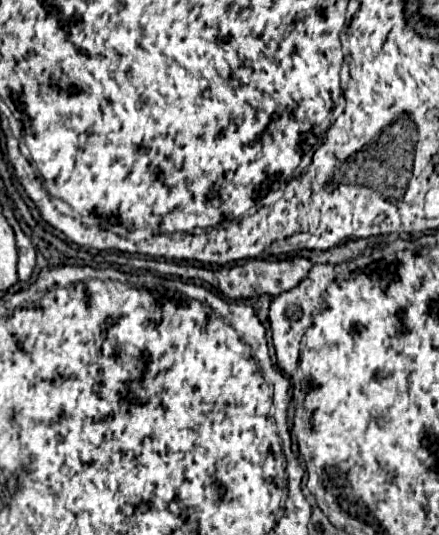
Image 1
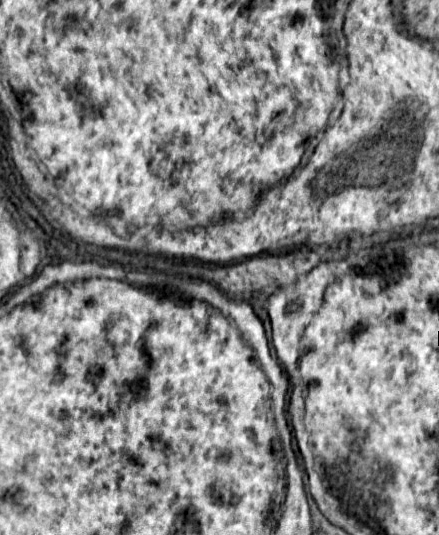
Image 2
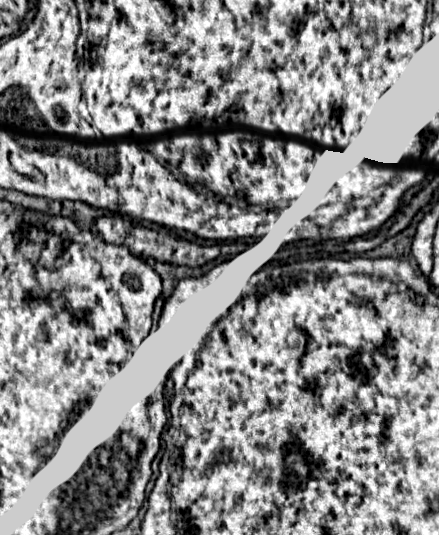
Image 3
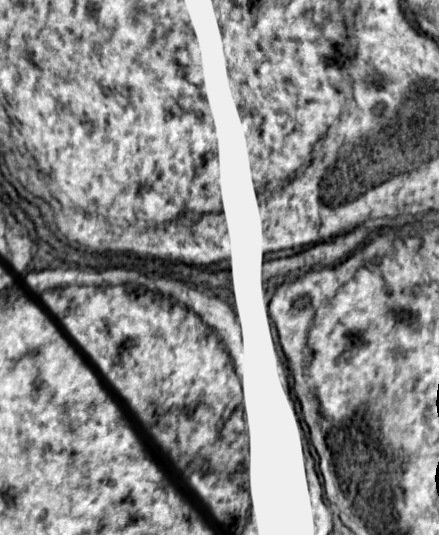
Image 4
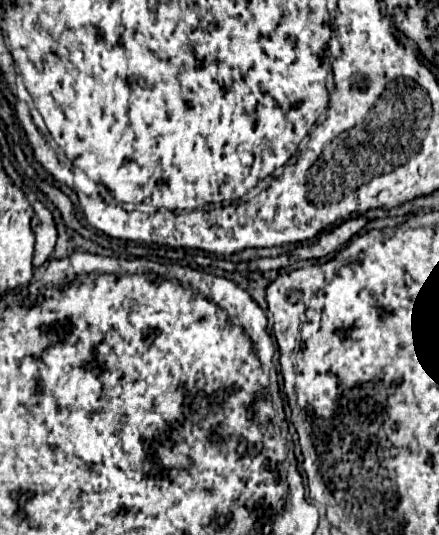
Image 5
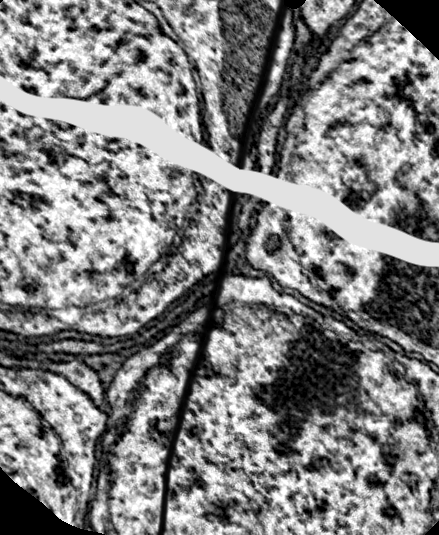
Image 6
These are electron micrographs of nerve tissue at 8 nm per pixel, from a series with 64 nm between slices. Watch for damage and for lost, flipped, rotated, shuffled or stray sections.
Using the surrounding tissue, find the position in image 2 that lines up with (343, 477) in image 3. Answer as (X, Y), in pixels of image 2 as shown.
(109, 471)

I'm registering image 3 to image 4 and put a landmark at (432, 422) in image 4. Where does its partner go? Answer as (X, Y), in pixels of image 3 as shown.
(9, 404)

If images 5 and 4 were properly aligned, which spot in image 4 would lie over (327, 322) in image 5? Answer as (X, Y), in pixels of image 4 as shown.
(338, 324)

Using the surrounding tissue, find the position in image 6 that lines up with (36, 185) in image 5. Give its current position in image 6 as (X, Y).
(40, 359)

